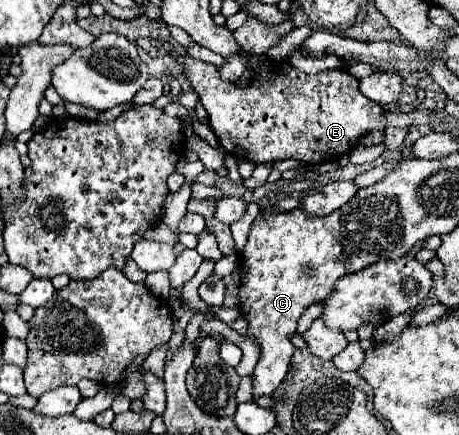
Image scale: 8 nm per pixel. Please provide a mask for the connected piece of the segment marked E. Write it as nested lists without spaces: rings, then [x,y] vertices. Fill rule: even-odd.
[[[177,57],[177,63],[185,69],[187,79],[191,81],[193,89],[199,93],[201,105],[209,113],[209,127],[219,139],[223,149],[243,161],[253,163],[273,163],[281,159],[297,159],[307,165],[317,165],[325,161],[337,161],[341,155],[347,155],[359,139],[371,129],[385,129],[385,127],[409,127],[409,125],[431,125],[437,127],[437,115],[429,109],[417,109],[411,113],[385,113],[381,105],[369,101],[359,91],[359,81],[347,71],[321,71],[321,75],[307,75],[297,71],[289,61],[275,61],[267,59],[261,63],[259,71],[255,71],[253,81],[249,87],[239,89],[235,83],[221,81],[219,71],[215,65],[191,59],[191,57]]]

